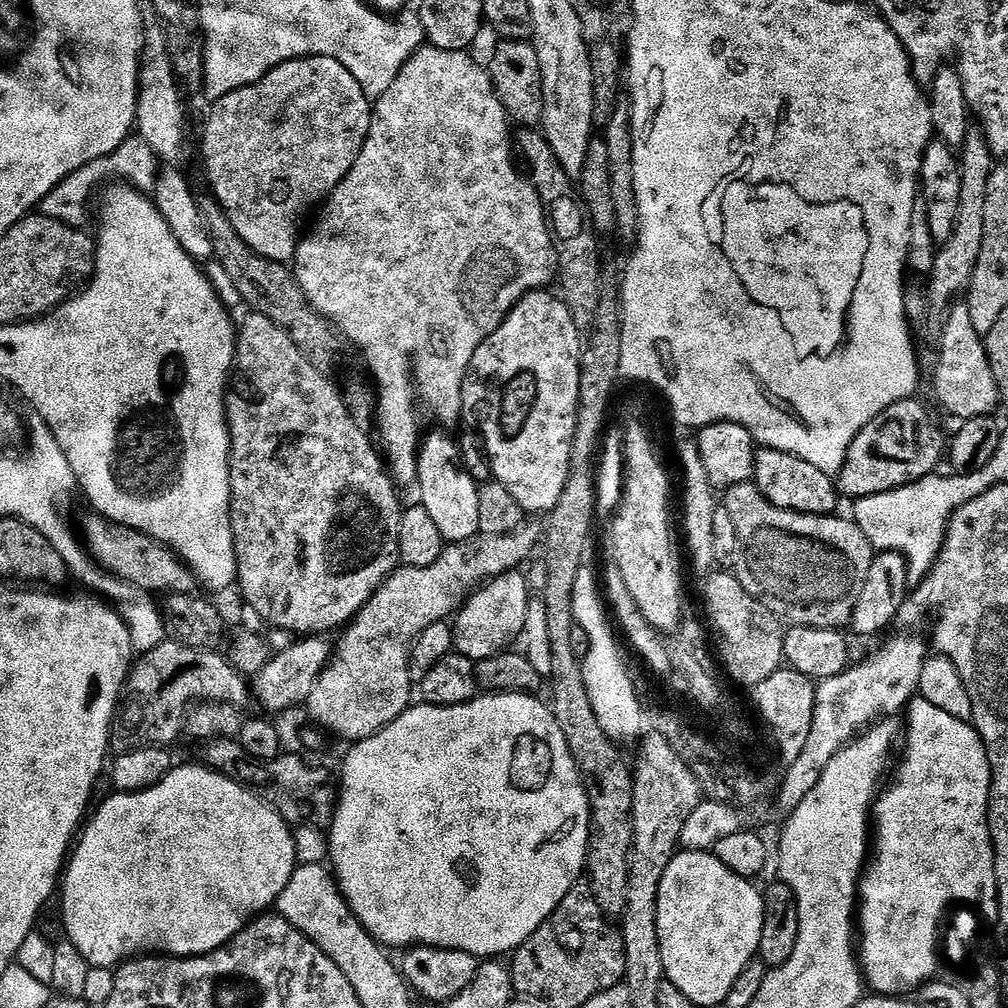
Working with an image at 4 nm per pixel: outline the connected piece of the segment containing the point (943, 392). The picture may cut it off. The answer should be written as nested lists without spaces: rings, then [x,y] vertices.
[[[953,303],[948,314],[948,321],[940,332],[940,353],[936,356],[936,369],[932,372],[932,388],[936,391],[936,400],[950,415],[957,416],[960,422],[979,416],[992,416],[995,408],[1001,407],[1001,402],[998,386],[994,386],[994,374],[990,371],[990,358],[986,358],[984,337],[978,334],[978,330],[974,330],[967,303]]]

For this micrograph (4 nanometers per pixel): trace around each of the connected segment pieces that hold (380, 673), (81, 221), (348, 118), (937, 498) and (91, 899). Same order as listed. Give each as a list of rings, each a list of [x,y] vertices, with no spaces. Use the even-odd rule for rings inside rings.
[[[531,526],[519,528],[510,534],[477,534],[457,544],[445,543],[442,554],[438,554],[438,562],[434,562],[434,566],[397,567],[370,598],[370,602],[366,602],[360,613],[339,633],[340,641],[335,641],[331,660],[322,670],[318,682],[314,682],[314,690],[310,690],[306,711],[312,715],[311,723],[329,737],[337,736],[340,740],[348,740],[347,742],[365,740],[390,726],[390,722],[398,719],[413,703],[414,682],[410,678],[408,659],[412,653],[412,644],[420,637],[422,630],[426,630],[426,626],[439,620],[447,621],[455,617],[477,585],[483,586],[489,580],[497,580],[502,574],[517,571],[524,566],[520,564],[531,558],[532,551],[538,548],[541,540],[541,529]]]
[[[133,134],[124,141],[124,145],[117,152],[111,152],[110,155],[95,160],[92,164],[82,166],[78,170],[74,170],[74,174],[62,178],[62,182],[58,182],[58,186],[54,186],[54,190],[50,190],[50,194],[46,194],[46,198],[42,198],[38,212],[39,215],[46,218],[54,218],[54,222],[62,222],[66,226],[75,228],[84,228],[88,220],[88,203],[91,202],[96,187],[98,187],[98,192],[105,182],[117,180],[127,182],[133,188],[148,194],[156,187],[157,175],[158,161],[154,150],[150,150],[150,146],[146,146],[146,142],[140,135]]]
[[[300,56],[297,60],[284,61],[274,70],[267,72],[258,82],[254,82],[250,86],[242,86],[230,94],[226,94],[222,99],[215,101],[211,107],[212,113],[208,116],[208,125],[204,128],[204,168],[208,171],[209,182],[212,183],[211,195],[215,196],[216,201],[223,206],[228,221],[232,223],[234,230],[242,238],[242,242],[246,242],[246,246],[250,246],[250,250],[254,250],[267,260],[288,264],[295,257],[296,246],[302,239],[300,223],[303,222],[304,215],[315,204],[323,205],[342,182],[342,178],[346,178],[346,174],[350,174],[350,170],[368,137],[374,107],[373,101],[369,100],[368,95],[362,90],[362,86],[358,86],[358,78],[354,78],[354,74],[350,74],[350,70],[346,70],[346,66],[342,66],[342,62],[325,56]]]
[[[897,490],[883,492],[877,496],[867,496],[855,501],[854,519],[856,525],[866,534],[866,538],[872,544],[873,549],[880,552],[899,552],[908,562],[908,583],[915,586],[927,576],[931,570],[936,556],[940,553],[940,547],[944,544],[944,534],[948,531],[948,523],[952,515],[964,504],[965,495],[956,492],[912,492],[916,490]]]
[[[199,763],[188,764],[185,768],[173,767],[172,771],[162,778],[152,788],[141,792],[116,792],[97,810],[91,813],[74,851],[66,864],[66,871],[62,876],[62,892],[64,888],[64,908],[62,907],[62,928],[67,939],[71,940],[78,950],[88,959],[93,968],[111,968],[145,954],[159,954],[161,956],[205,956],[230,942],[241,930],[252,923],[257,916],[267,913],[275,905],[276,900],[286,890],[286,882],[298,867],[296,863],[296,838],[293,829],[275,812],[274,809],[262,803],[258,797],[247,792],[242,786],[230,782],[222,774],[213,772],[207,766]]]

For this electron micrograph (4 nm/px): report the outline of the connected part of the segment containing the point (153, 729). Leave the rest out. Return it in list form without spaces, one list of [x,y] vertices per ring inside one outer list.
[[[165,639],[131,665],[112,718],[110,740],[117,753],[172,746],[176,739],[181,739],[189,708],[201,702],[244,706],[247,700],[249,681],[219,651],[187,648]]]

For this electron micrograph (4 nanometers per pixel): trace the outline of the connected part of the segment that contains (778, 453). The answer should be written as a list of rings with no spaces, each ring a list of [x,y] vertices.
[[[761,447],[756,454],[752,480],[756,489],[774,506],[791,512],[808,512],[812,516],[827,516],[835,513],[838,489],[833,477],[818,470],[818,466],[810,466],[802,458],[794,454],[786,454],[782,450]]]

